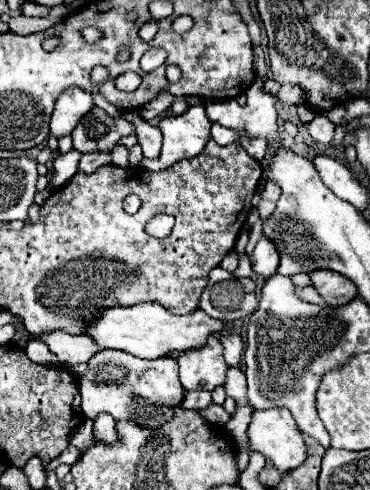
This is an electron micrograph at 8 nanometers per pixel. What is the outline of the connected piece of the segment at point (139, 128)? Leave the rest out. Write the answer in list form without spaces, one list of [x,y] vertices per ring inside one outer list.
[[[137,110],[123,112],[123,118],[133,124],[135,136],[137,136],[141,148],[143,148],[145,158],[159,158],[159,154],[161,154],[161,136],[159,136],[159,130],[155,126],[151,126],[149,122],[145,122],[139,116]]]

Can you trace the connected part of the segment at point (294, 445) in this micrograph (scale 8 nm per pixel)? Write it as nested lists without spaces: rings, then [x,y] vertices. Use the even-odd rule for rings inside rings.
[[[287,408],[253,410],[251,422],[247,428],[247,438],[249,438],[249,448],[253,452],[263,454],[267,460],[271,460],[279,468],[279,472],[289,472],[289,468],[297,468],[307,458],[307,446]]]

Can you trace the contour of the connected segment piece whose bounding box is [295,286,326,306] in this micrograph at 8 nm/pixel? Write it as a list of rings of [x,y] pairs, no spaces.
[[[313,286],[295,288],[295,294],[297,294],[297,296],[299,296],[299,298],[305,302],[318,304],[320,306],[326,306],[326,303],[320,297]]]

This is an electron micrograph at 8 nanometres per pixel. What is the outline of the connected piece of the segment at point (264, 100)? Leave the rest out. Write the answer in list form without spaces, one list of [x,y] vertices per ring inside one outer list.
[[[257,76],[255,82],[247,88],[247,106],[239,106],[235,98],[231,100],[213,100],[213,102],[207,102],[205,104],[205,110],[207,110],[207,118],[211,122],[217,122],[221,126],[227,126],[231,130],[237,130],[241,134],[247,134],[247,136],[263,136],[267,138],[267,142],[275,142],[275,138],[279,136],[277,134],[277,126],[279,126],[279,114],[277,114],[277,108],[275,108],[275,102],[281,102],[281,98],[294,98],[294,102],[302,104],[305,98],[305,92],[301,86],[297,84],[283,84],[279,88],[279,94],[269,94],[263,90],[263,80]]]

